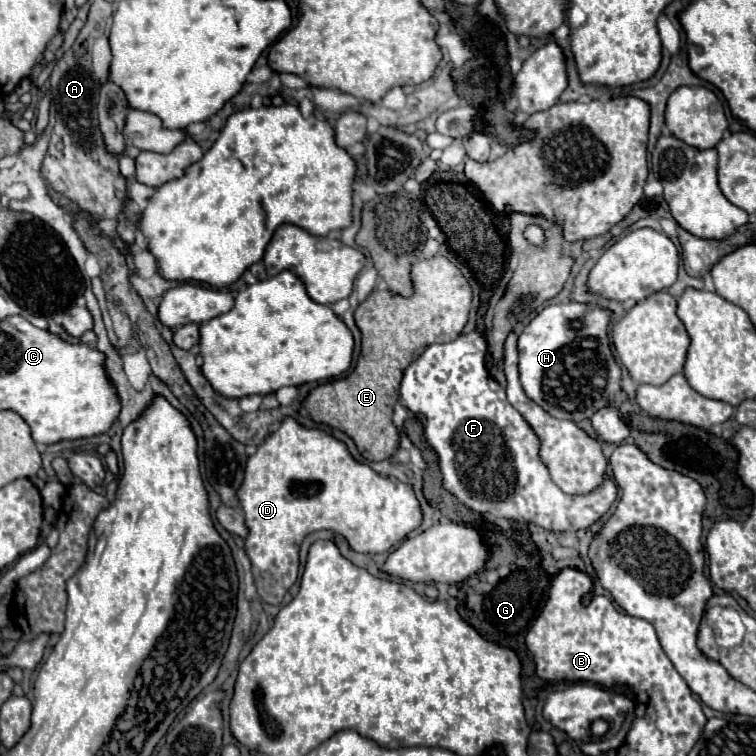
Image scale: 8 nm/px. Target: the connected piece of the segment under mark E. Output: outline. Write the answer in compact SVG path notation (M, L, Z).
M434 256L430 260L418 260L412 264L410 274L412 274L412 286L414 286L414 294L410 298L398 298L388 290L384 292L374 290L356 308L354 320L362 332L362 352L354 370L346 378L338 378L334 382L312 388L308 396L302 400L302 408L308 410L310 418L316 424L322 422L330 428L338 428L344 434L348 434L356 442L358 452L366 458L366 462L386 460L398 450L398 430L392 424L392 408L398 402L398 386L406 366L410 366L410 362L416 360L426 346L434 342L444 344L458 338L468 320L468 310L472 302L470 286L466 286L466 278L458 274L458 268L448 258Z

